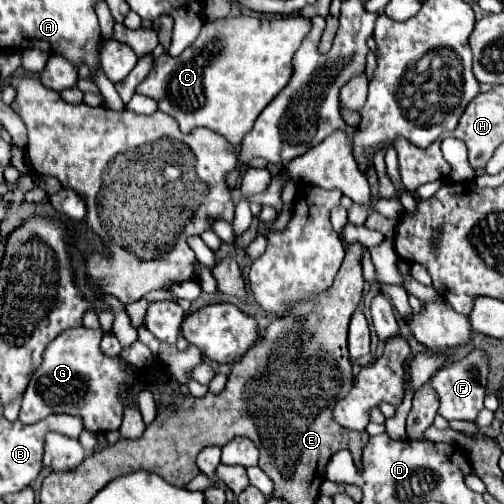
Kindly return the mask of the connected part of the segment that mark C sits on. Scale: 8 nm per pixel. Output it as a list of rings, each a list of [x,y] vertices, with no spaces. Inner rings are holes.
[[[229,16],[215,22],[207,22],[201,28],[197,40],[177,58],[161,54],[149,72],[149,76],[137,86],[137,92],[157,100],[159,110],[173,116],[183,132],[205,126],[225,136],[233,146],[239,146],[243,136],[253,128],[255,118],[261,110],[289,84],[293,76],[293,54],[301,40],[309,34],[311,20],[303,16]]]

